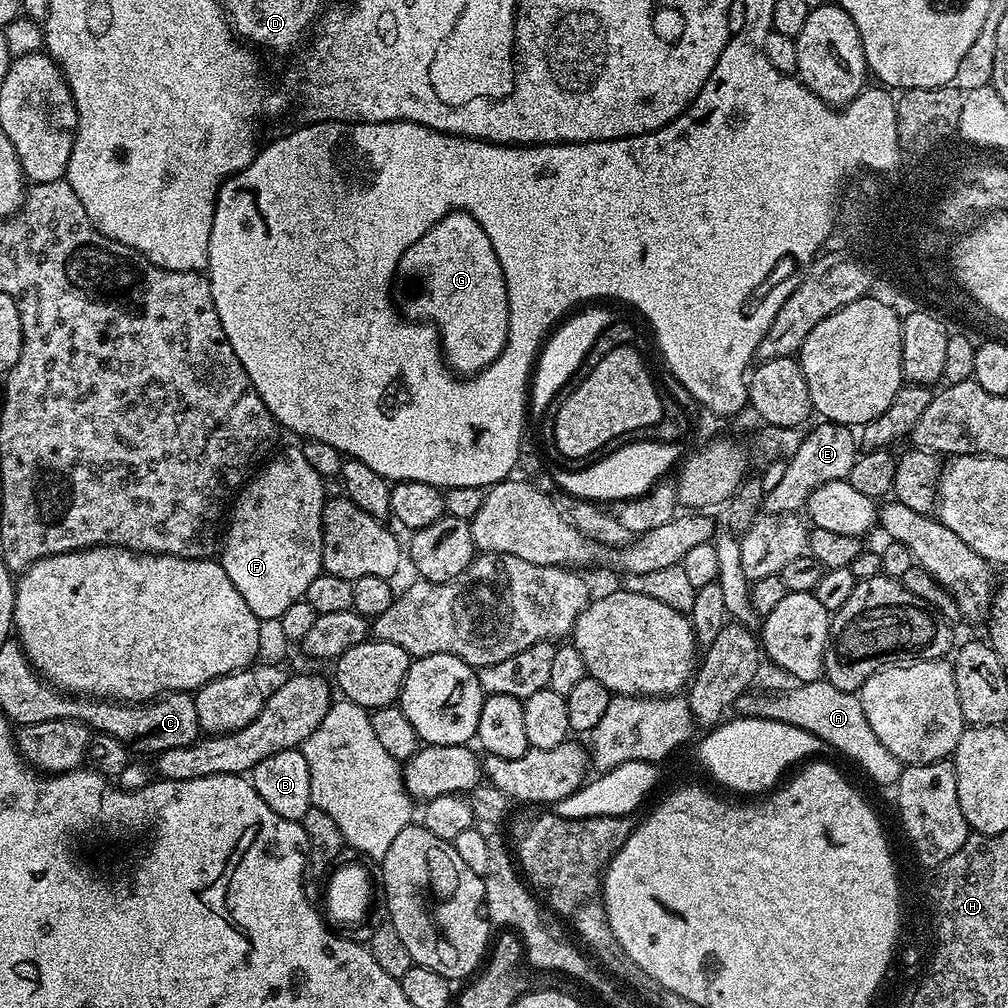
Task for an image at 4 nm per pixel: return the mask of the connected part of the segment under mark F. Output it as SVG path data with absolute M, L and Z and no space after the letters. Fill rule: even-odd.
M299 447L275 456L245 483L235 497L222 532L222 547L218 552L218 563L226 570L230 582L234 582L238 594L246 598L246 606L250 606L259 620L279 620L292 603L303 601L306 586L320 576L324 567L322 514L326 503L325 477L320 476L310 462L306 462L306 454Z

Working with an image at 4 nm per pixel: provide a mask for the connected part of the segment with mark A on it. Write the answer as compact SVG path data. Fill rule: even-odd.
M821 678L793 685L792 689L778 694L754 694L749 690L739 695L733 704L735 715L741 718L760 718L781 721L814 734L835 751L854 760L882 786L893 787L900 780L903 765L896 759L870 727L862 710L860 697L852 692L840 691Z

